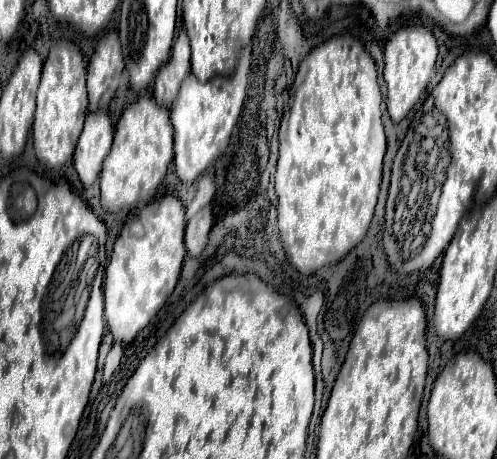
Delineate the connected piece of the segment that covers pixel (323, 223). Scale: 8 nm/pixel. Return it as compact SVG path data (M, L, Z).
M348 33L334 36L314 48L302 62L302 70L298 72L300 82L294 84L294 106L288 122L288 130L280 132L280 158L278 158L278 170L276 170L276 194L278 194L278 234L280 242L284 246L284 252L290 260L290 264L302 272L302 274L314 274L316 270L340 262L356 244L360 244L368 232L368 226L374 216L374 208L378 202L378 190L382 180L382 160L386 154L386 134L382 126L382 112L380 112L380 88L376 82L376 64L374 58L364 50L362 42Z

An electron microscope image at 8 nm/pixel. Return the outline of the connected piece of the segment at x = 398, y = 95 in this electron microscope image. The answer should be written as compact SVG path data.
M424 26L400 28L386 42L386 48L384 48L384 60L386 60L384 80L386 80L386 86L388 86L386 106L388 106L388 114L390 114L392 122L400 122L410 112L410 108L420 100L422 92L428 86L428 78L430 78L430 72L434 70L436 58L438 58L436 38Z

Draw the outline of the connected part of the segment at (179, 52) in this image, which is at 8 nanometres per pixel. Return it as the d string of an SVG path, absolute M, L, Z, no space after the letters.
M182 30L172 46L172 60L160 68L154 82L154 98L160 106L170 108L178 98L178 90L182 80L190 74L190 42L186 32Z

